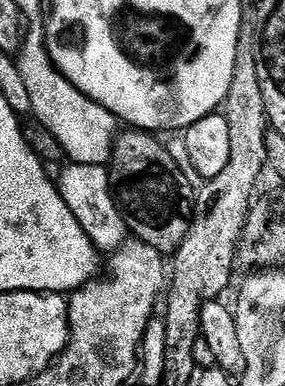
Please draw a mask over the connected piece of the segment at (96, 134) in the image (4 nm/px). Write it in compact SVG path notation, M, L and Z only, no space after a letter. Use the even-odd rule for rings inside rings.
M28 29L23 36L23 47L19 49L17 63L21 77L29 88L34 121L40 122L53 136L57 136L64 155L77 166L107 166L120 133L120 123L108 114L101 104L89 100L55 67L51 53L47 51L42 29Z

